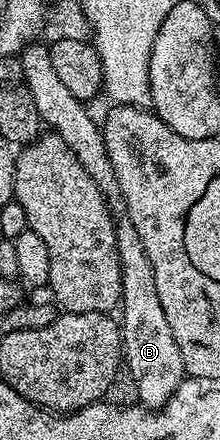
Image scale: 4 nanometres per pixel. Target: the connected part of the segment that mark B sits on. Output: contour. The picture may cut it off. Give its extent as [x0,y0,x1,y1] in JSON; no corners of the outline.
[18,43,186,409]

